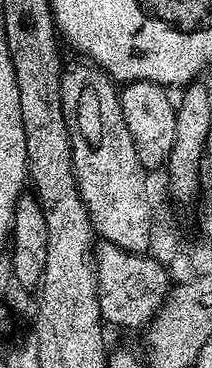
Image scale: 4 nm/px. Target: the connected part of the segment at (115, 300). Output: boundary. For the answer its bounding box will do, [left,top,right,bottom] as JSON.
[94,241,172,331]

